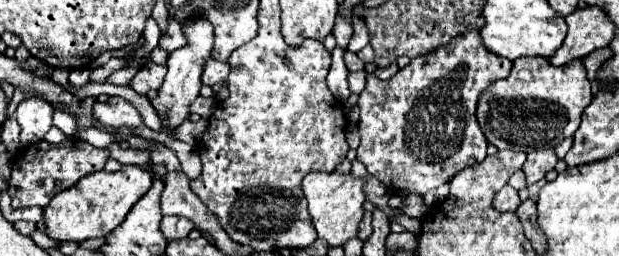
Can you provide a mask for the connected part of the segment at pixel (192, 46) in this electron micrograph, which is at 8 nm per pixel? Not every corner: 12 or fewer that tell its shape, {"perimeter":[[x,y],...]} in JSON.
{"perimeter":[[203,16],[181,26],[187,44],[169,54],[167,76],[151,100],[177,128],[199,96],[215,42]]}

